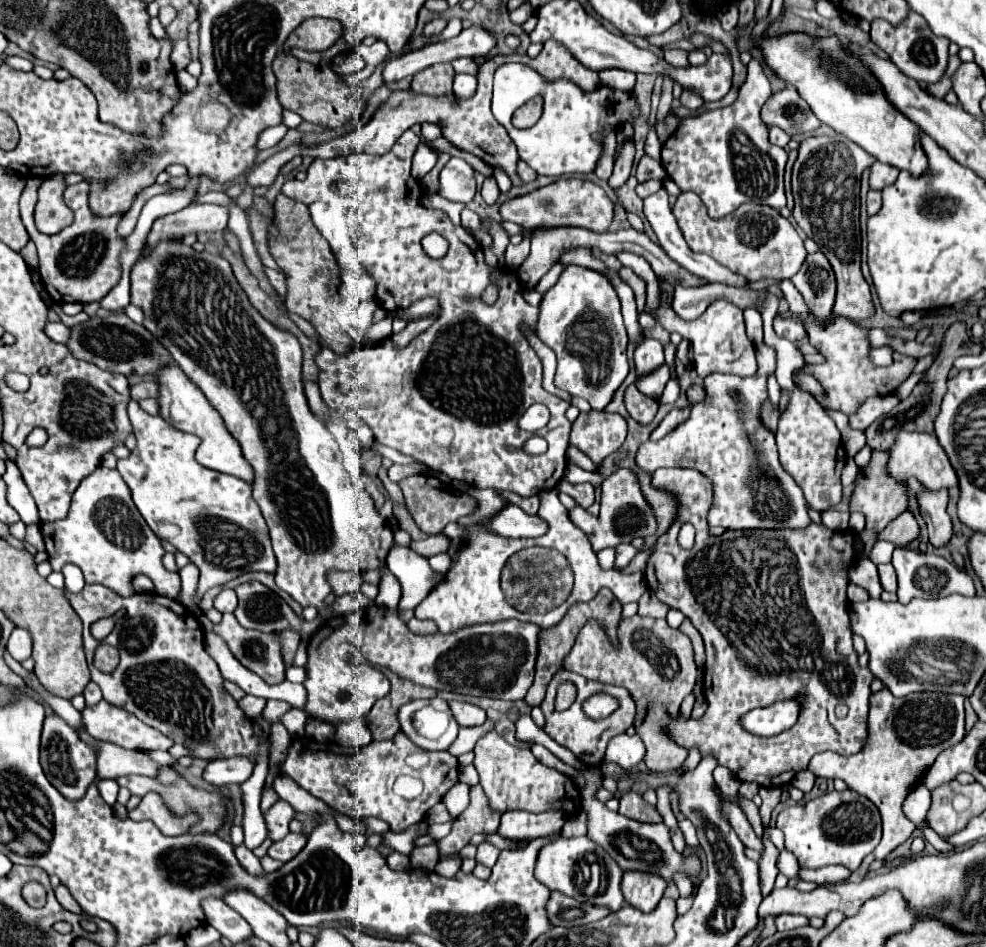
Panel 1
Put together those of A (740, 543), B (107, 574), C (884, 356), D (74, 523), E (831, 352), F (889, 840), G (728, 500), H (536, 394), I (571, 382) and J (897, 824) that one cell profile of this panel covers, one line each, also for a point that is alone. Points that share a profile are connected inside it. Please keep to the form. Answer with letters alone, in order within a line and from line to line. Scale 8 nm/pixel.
A
B D
C
E
F J
G
H
I

